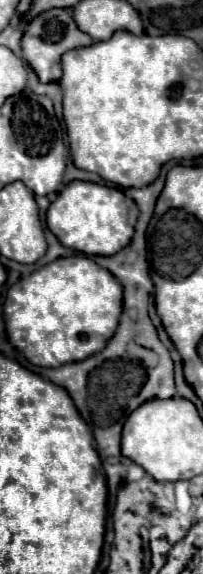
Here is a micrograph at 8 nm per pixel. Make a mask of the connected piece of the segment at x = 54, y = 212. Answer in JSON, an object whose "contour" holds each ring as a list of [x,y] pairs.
{"contour":[[[75,181],[69,183],[59,197],[51,203],[47,211],[47,227],[57,235],[57,239],[75,251],[85,255],[115,255],[129,245],[139,209],[131,197],[123,191],[107,185]]]}

